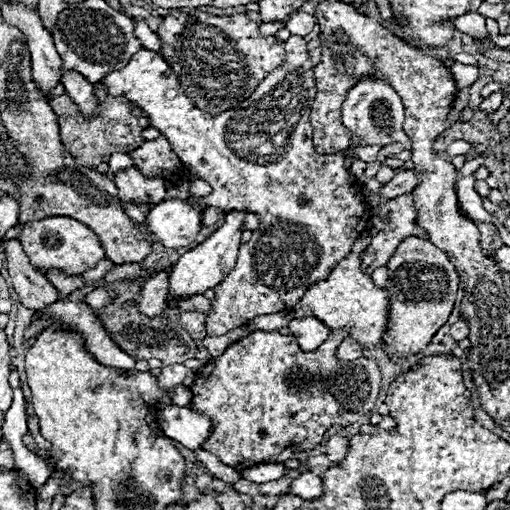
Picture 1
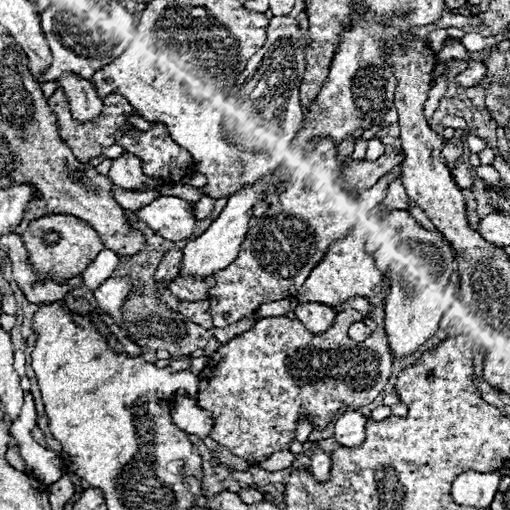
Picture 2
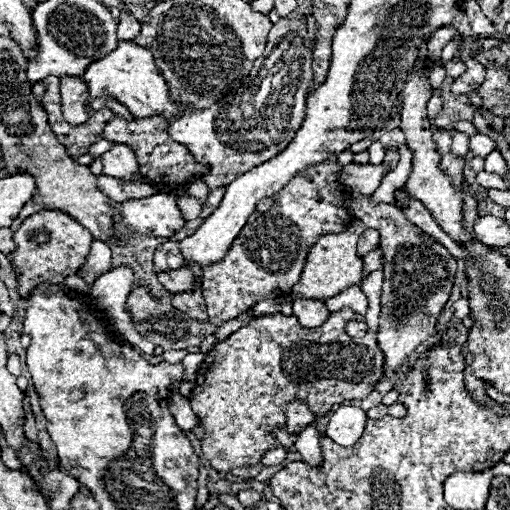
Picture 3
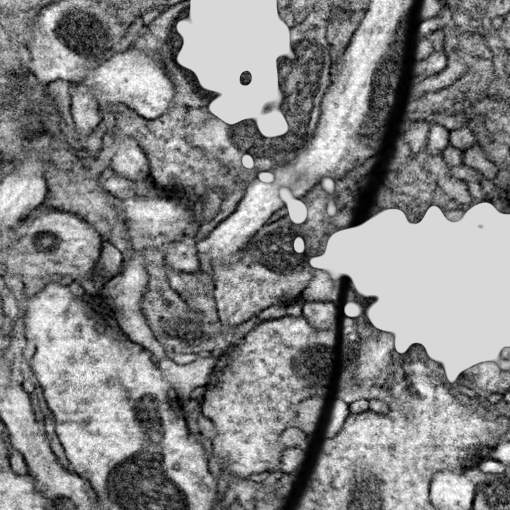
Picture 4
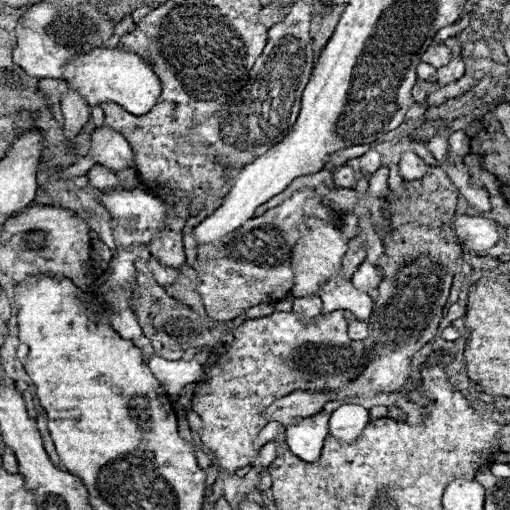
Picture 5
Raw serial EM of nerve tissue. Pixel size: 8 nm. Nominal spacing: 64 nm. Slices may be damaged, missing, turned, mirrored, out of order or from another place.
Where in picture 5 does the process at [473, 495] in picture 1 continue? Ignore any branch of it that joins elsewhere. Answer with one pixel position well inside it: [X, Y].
[463, 501]

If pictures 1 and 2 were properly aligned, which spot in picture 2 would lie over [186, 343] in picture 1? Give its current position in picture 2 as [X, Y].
[193, 334]

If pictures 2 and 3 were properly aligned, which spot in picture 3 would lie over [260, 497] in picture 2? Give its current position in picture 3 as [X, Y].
[256, 494]

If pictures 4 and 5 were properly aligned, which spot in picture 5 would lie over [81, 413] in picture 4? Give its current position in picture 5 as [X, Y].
[73, 410]

